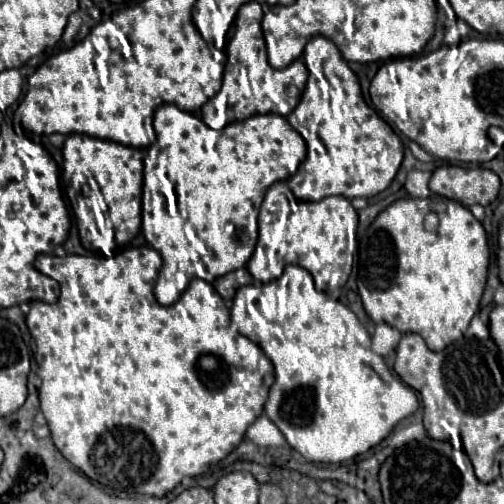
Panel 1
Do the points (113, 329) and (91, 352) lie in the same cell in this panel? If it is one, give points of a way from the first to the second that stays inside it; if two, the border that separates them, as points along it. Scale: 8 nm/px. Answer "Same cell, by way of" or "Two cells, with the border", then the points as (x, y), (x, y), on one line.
Same cell, by way of (92, 327)

